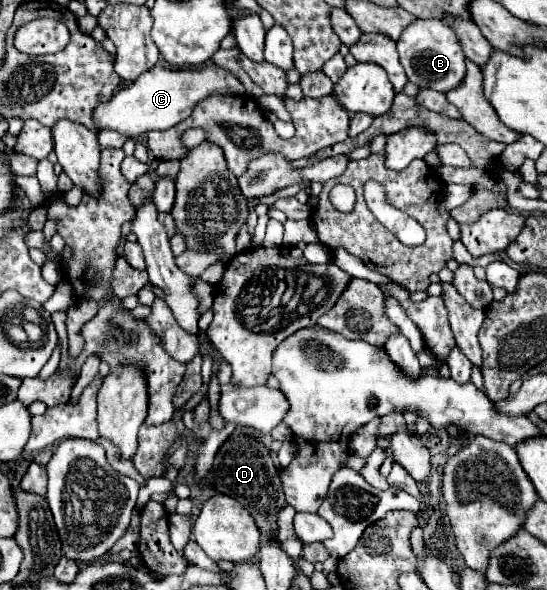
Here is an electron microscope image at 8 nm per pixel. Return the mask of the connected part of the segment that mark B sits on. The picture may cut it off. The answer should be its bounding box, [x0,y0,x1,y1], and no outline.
[396,19,464,91]

